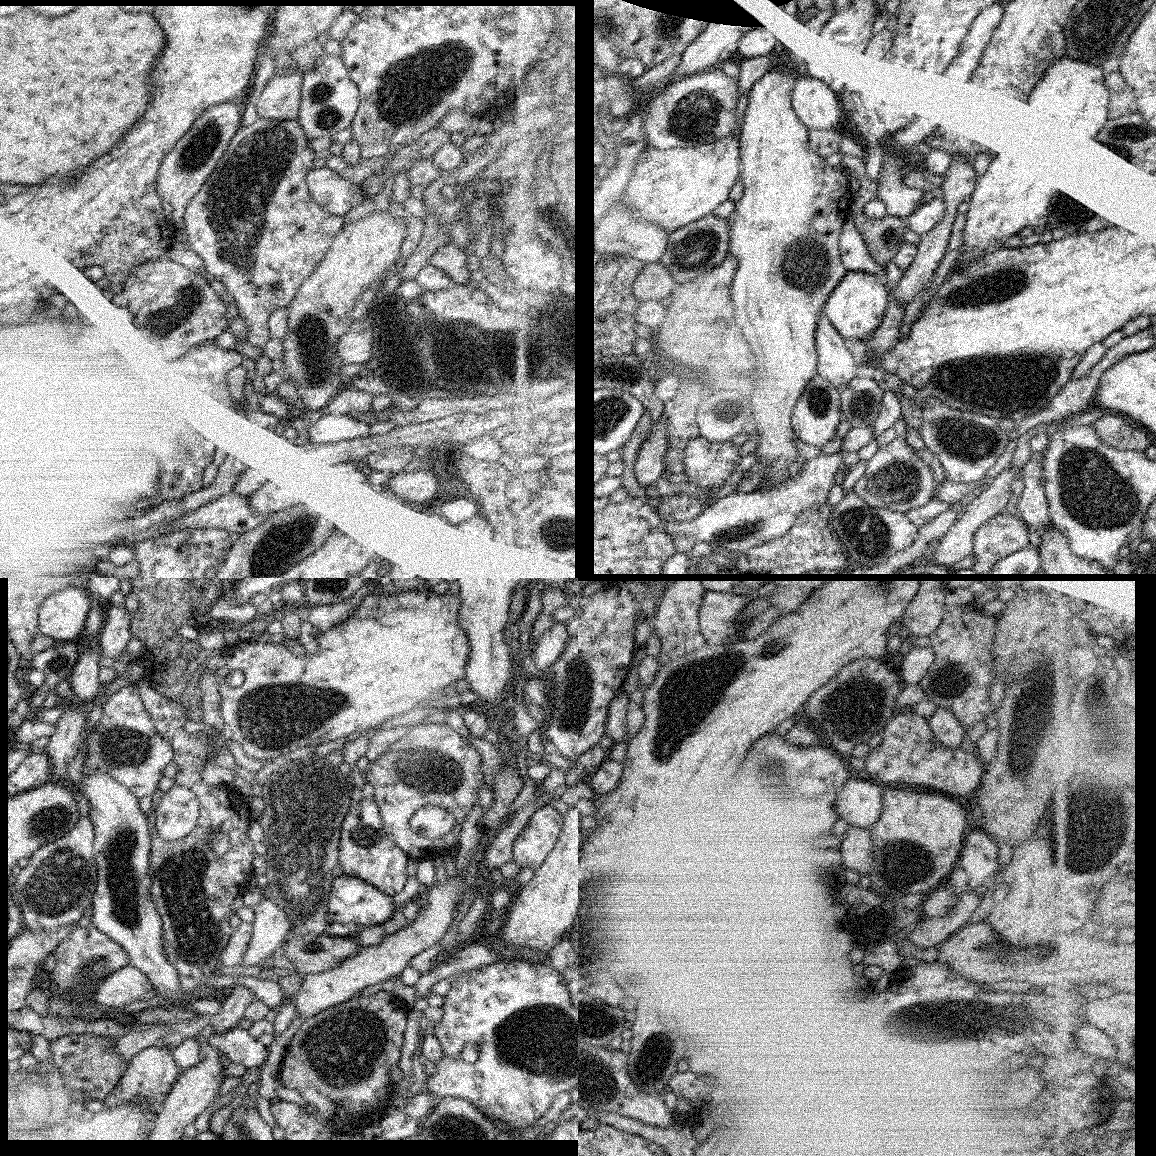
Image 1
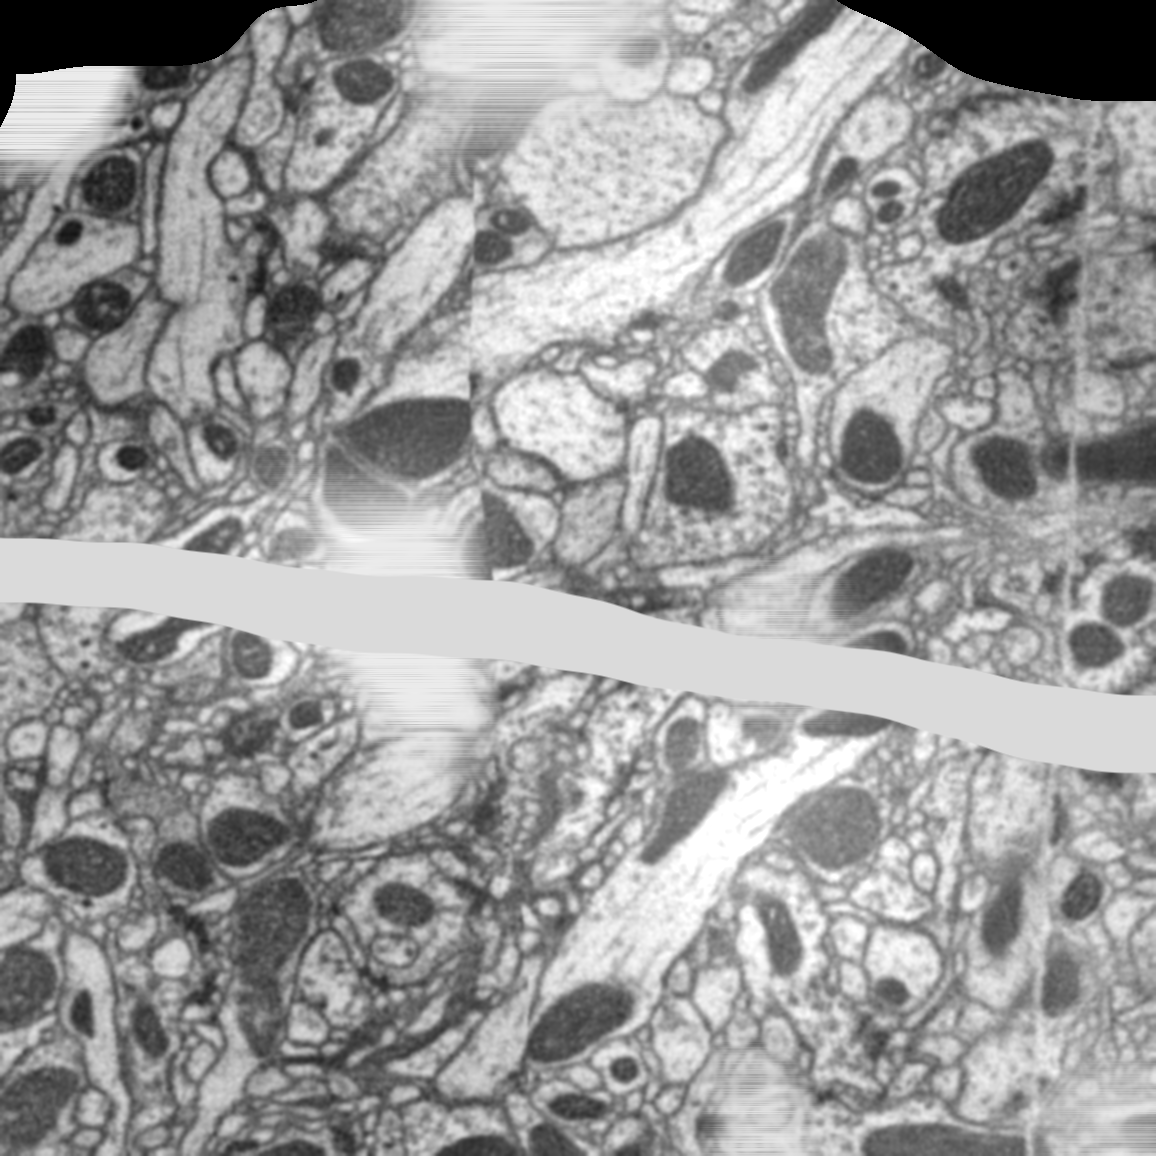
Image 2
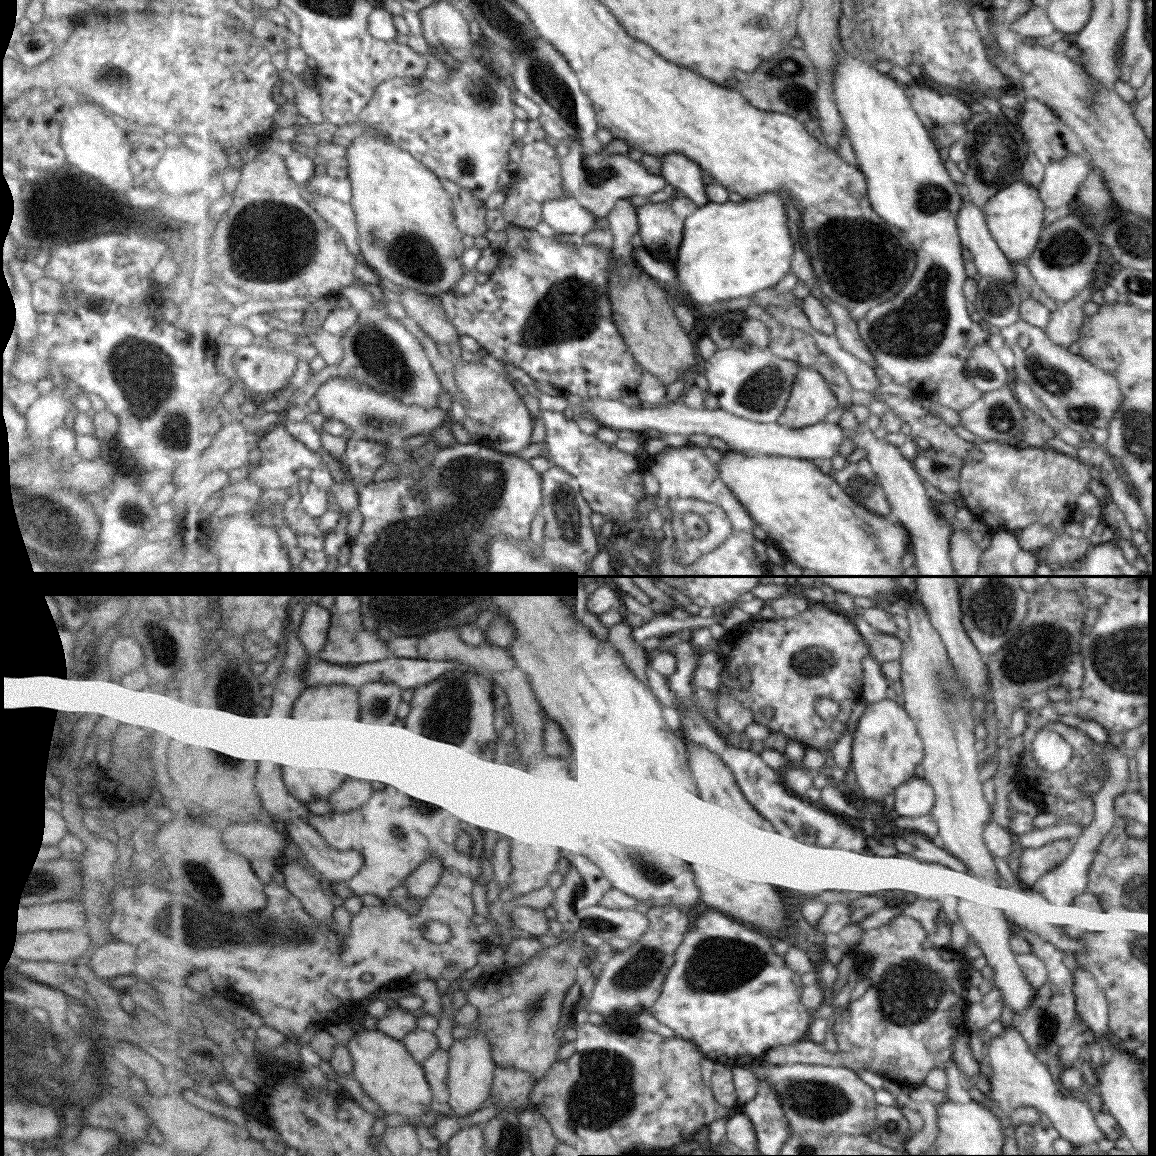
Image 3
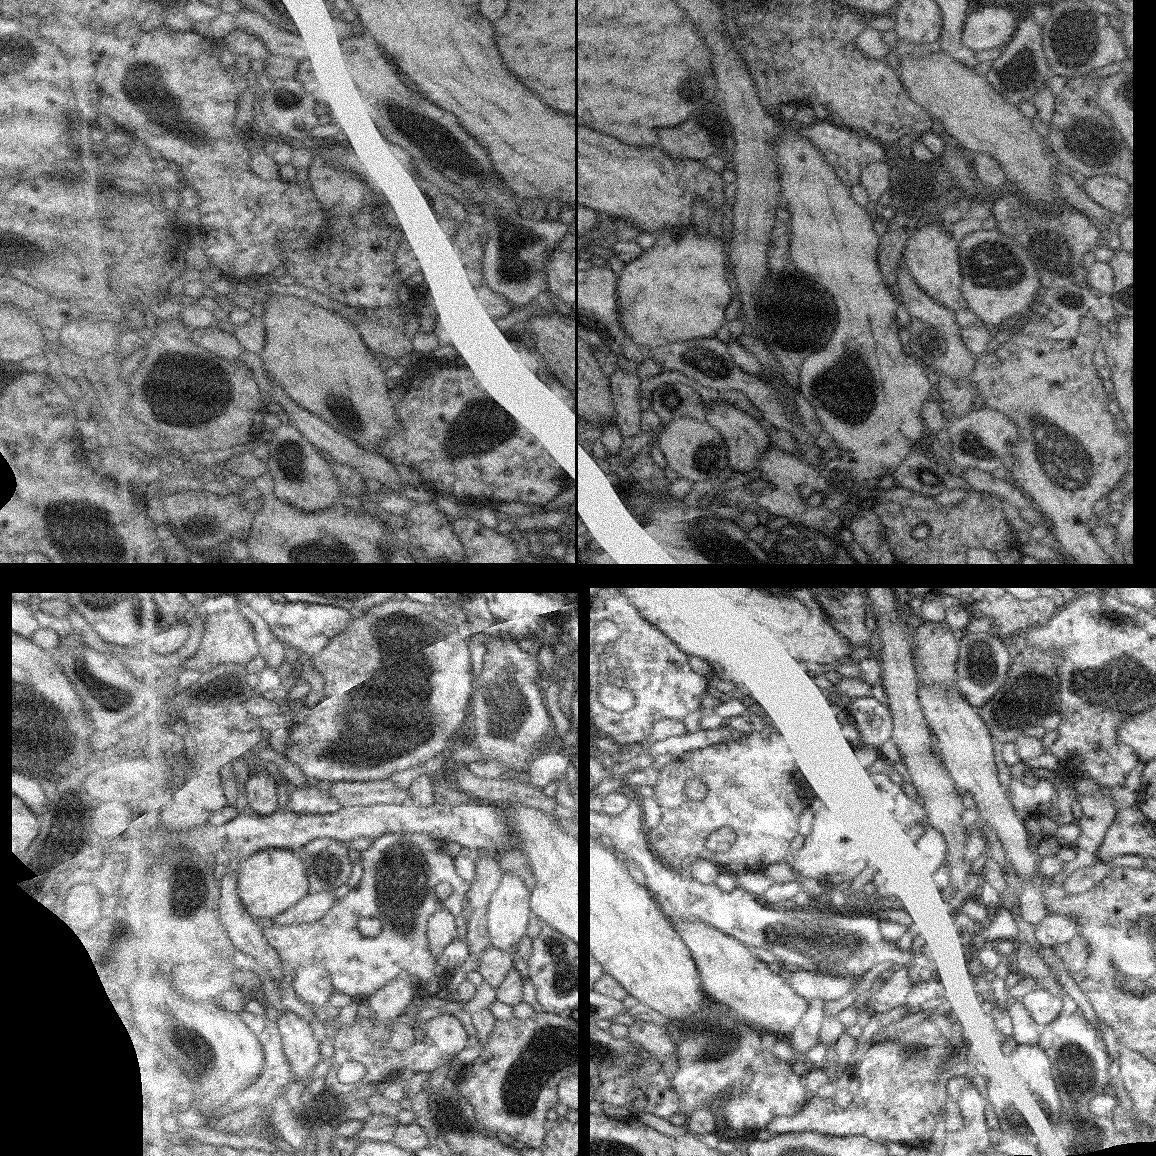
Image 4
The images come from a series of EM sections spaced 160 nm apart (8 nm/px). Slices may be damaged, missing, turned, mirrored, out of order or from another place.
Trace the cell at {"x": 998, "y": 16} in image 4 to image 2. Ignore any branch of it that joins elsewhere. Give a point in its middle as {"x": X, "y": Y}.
{"x": 231, "y": 174}

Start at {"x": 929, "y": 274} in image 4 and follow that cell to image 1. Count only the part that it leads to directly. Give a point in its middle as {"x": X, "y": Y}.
{"x": 857, "y": 307}

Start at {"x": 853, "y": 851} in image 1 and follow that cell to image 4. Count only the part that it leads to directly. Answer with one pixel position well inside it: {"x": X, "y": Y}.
{"x": 312, "y": 908}

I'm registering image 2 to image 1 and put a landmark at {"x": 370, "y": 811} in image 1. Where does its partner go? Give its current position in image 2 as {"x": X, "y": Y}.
{"x": 334, "y": 936}

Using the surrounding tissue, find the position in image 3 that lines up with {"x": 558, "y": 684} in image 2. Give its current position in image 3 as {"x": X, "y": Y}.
{"x": 685, "y": 448}

